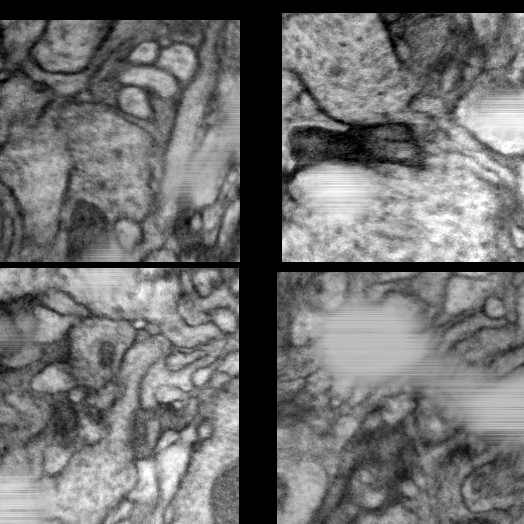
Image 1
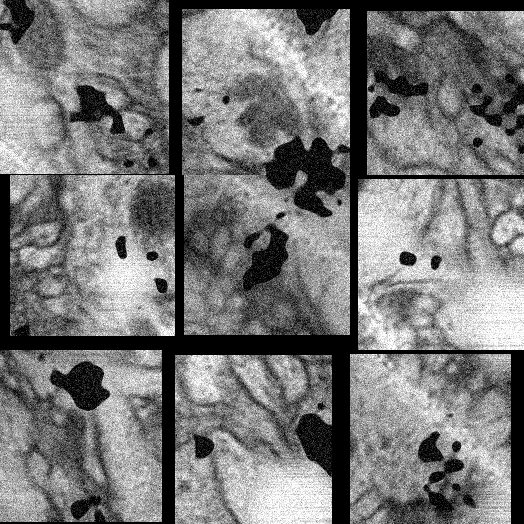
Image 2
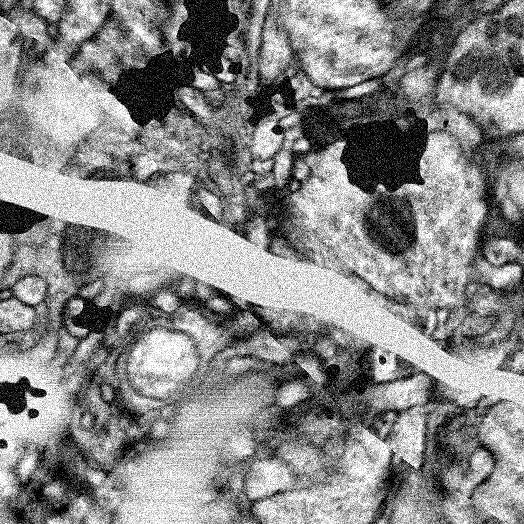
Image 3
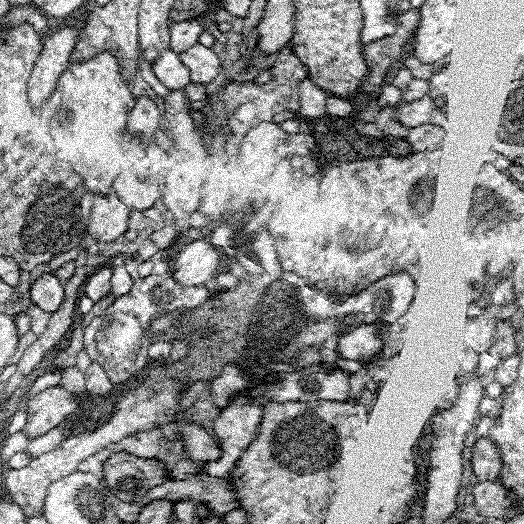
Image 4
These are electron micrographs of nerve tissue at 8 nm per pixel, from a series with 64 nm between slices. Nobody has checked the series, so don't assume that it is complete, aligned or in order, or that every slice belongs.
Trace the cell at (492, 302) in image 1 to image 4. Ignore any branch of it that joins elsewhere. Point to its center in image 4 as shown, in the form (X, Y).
(120, 284)

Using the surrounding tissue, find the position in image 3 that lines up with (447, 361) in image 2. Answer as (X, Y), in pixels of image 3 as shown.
(252, 169)

